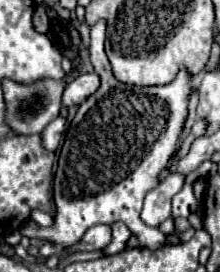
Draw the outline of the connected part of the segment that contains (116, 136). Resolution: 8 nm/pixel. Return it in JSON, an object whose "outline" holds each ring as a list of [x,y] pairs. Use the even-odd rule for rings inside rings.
{"outline":[[[105,22],[91,28],[91,64],[101,78],[101,86],[77,110],[61,154],[53,180],[55,194],[55,224],[51,228],[37,228],[31,220],[21,228],[27,238],[43,238],[65,250],[79,242],[79,238],[97,224],[125,222],[133,234],[139,236],[143,248],[157,250],[165,244],[165,234],[159,228],[145,226],[139,218],[147,192],[159,186],[161,172],[179,146],[189,98],[193,94],[193,76],[181,68],[173,82],[165,86],[129,86],[113,76],[111,64],[103,50]]]}

